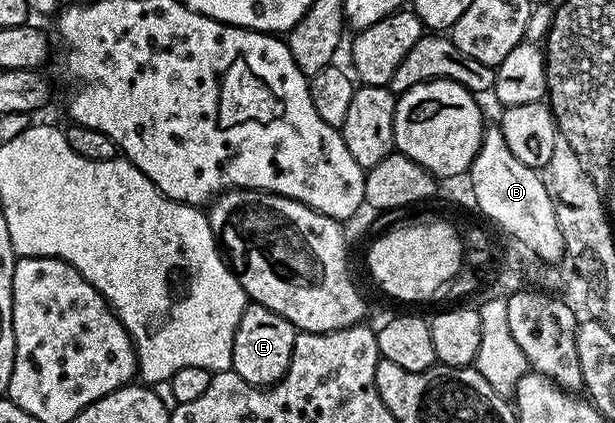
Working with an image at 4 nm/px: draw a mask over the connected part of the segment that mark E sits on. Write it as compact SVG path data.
M249 303L234 334L231 371L237 372L248 384L255 384L257 388L277 384L290 366L297 331L289 320L282 318L282 314L274 314L274 310L261 304Z

